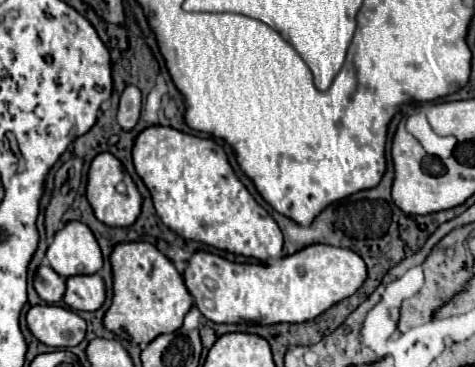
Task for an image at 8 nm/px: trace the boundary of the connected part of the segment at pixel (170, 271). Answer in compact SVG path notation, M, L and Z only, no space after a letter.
M127 241L117 243L109 255L113 271L113 301L103 315L103 327L117 337L147 347L157 335L173 333L181 327L183 317L193 305L181 273L151 243Z

